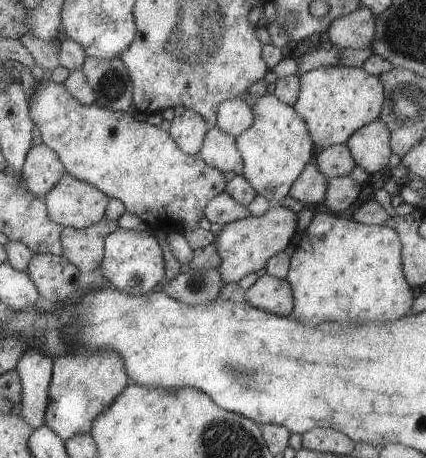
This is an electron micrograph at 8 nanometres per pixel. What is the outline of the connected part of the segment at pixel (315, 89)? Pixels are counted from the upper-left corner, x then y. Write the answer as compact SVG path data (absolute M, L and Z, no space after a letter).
M322 66L299 77L299 92L295 112L307 125L312 143L316 147L344 144L359 127L378 120L384 94L379 76L373 76L360 68Z

